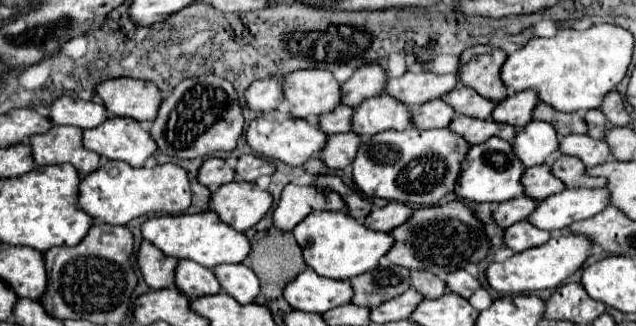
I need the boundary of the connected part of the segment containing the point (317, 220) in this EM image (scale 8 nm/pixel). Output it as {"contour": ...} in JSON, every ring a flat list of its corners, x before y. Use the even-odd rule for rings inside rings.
{"contour":[[316,212,308,214,292,230,298,246,302,248,306,264,320,276,332,280,350,280,352,276,360,276,378,266,380,258,392,248,392,236,386,232,374,232,350,218,344,212]]}

